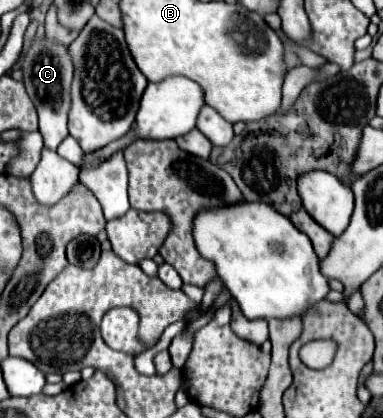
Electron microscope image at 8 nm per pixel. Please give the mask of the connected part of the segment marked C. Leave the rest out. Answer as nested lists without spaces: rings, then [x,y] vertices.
[[[36,39],[24,57],[24,85],[38,109],[40,133],[44,137],[44,147],[56,151],[64,137],[68,137],[68,109],[70,109],[70,83],[72,83],[72,61],[68,49],[50,39]]]

